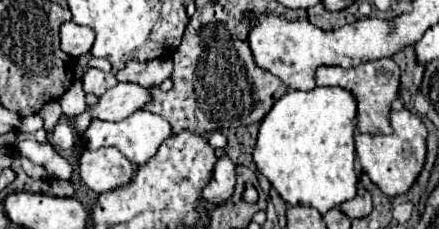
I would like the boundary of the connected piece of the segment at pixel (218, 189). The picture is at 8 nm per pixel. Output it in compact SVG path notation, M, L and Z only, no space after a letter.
M221 156L215 162L211 180L203 188L203 198L207 202L221 204L233 194L233 186L235 186L235 164L231 162L229 156Z

